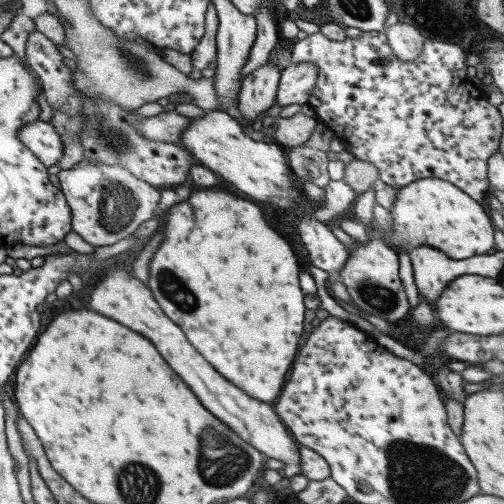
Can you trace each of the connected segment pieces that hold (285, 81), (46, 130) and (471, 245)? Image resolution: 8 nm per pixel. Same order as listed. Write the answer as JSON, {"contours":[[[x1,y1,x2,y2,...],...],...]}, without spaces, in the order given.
{"contours":[[[290,64,280,72,275,96,275,105,303,105,315,86,315,66,313,64]],[[33,120,18,128,17,137,43,166,53,166,63,154,59,135,48,122]],[[423,178,399,187,395,202,388,212,394,228,391,234,386,234,374,224,369,227,373,227,385,244,397,253,401,244,407,244,408,252,419,244,427,244,453,260,463,260,475,254,485,254,485,250,494,246,494,228,490,216,468,194,445,180]]]}

